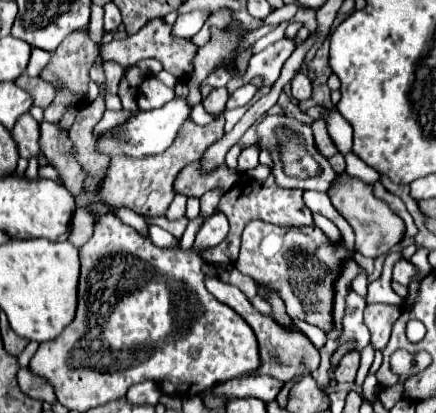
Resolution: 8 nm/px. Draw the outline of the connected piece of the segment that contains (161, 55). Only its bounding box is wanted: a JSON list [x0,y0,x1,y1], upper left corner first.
[102,18,198,82]

